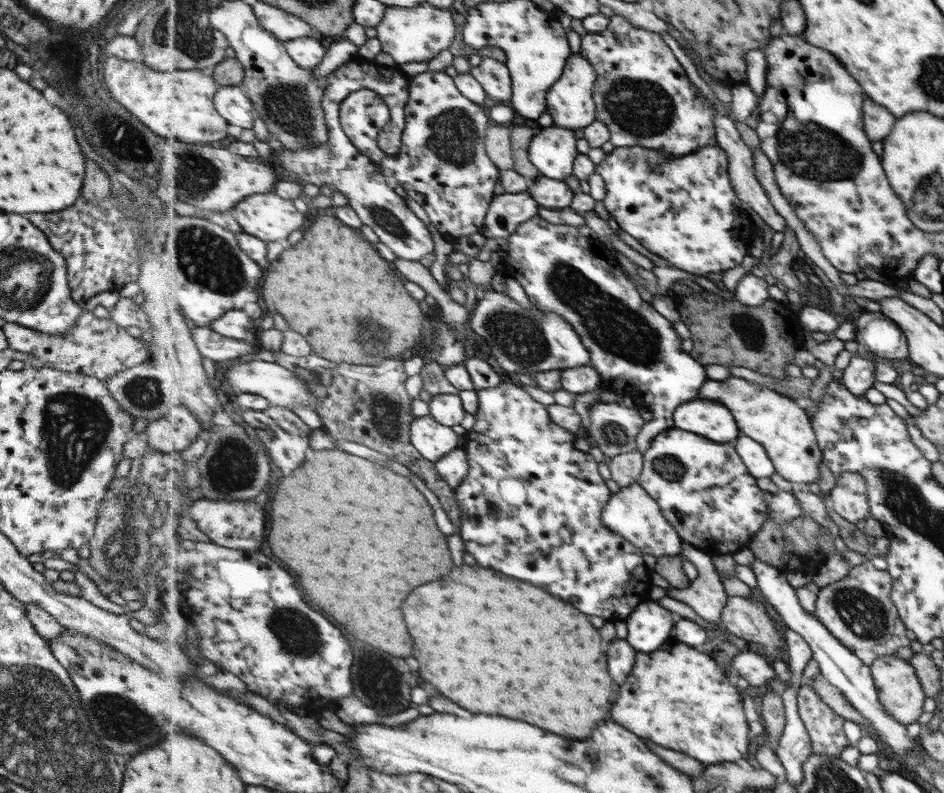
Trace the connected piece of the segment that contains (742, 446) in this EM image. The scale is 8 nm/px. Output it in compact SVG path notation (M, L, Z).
M741 434L735 440L735 445L744 464L754 477L769 478L775 474L777 469L775 469L775 464L771 461L771 457L763 444L750 436Z

